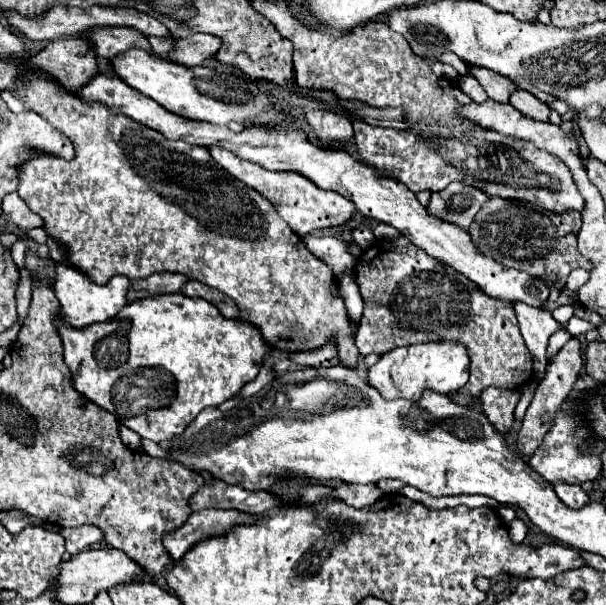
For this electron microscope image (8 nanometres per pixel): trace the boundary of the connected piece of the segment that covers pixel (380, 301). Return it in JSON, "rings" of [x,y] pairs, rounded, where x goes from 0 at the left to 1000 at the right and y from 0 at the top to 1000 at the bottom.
{"rings":[[[665,388],[655,395],[622,395],[602,418],[596,418],[586,458],[602,498],[602,514],[586,557],[596,590],[609,583],[632,587],[649,574],[682,567],[731,560],[761,564],[777,590],[777,623],[764,643],[744,653],[757,669],[774,669],[777,660],[790,656],[807,636],[856,643],[880,626],[880,593],[856,550],[847,507],[833,498],[804,491],[784,478],[784,468],[771,458],[708,425],[682,402],[672,402]]]}

